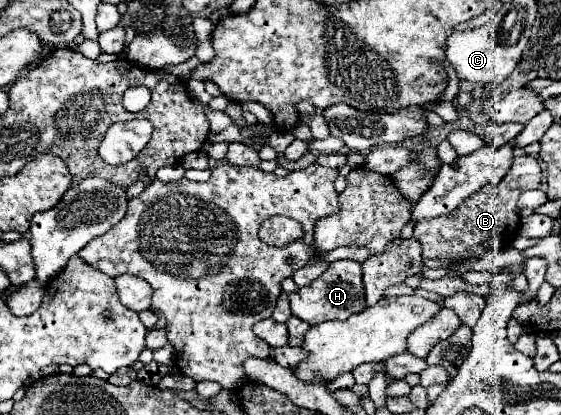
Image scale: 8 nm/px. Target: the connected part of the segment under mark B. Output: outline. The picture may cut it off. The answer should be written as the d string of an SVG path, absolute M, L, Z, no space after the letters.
M517 155L509 175L497 185L483 185L481 191L473 193L467 201L463 201L449 215L419 221L413 237L423 245L423 259L447 257L453 261L479 259L485 255L485 249L495 245L509 243L519 231L519 215L517 215L517 199L527 189L539 189L541 185L541 167L539 161L531 155Z

